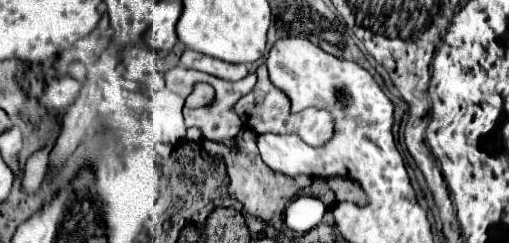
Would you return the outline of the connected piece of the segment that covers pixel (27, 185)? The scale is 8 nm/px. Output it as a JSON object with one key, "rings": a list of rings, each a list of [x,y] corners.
{"rings":[[[43,147],[39,151],[35,151],[23,165],[23,175],[21,175],[21,189],[23,193],[27,195],[33,195],[39,185],[41,185],[41,179],[45,175],[45,169],[47,169],[47,155],[49,155],[49,147]]]}

